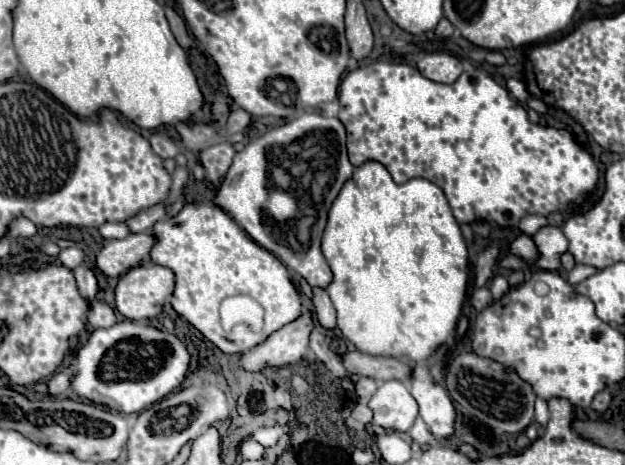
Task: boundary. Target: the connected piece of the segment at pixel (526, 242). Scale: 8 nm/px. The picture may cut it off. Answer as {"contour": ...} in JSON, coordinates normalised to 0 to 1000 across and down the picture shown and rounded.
{"contour":[[[830,505],[830,510],[814,527],[814,535],[818,535],[818,544],[837,553],[837,557],[846,561],[846,566],[859,557],[859,535],[856,535],[856,523],[853,523],[853,514],[850,514],[846,505]]]}

